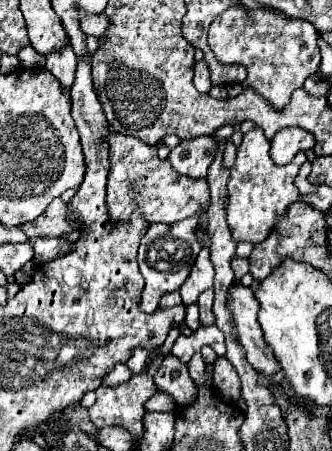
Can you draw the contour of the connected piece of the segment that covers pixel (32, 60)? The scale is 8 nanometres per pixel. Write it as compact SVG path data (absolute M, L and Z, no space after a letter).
M23 48L19 51L17 58L24 68L44 68L46 57L38 54L33 48Z

